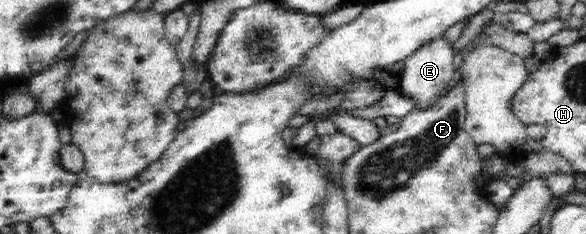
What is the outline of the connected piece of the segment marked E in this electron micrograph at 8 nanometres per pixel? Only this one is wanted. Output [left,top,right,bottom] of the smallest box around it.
[397,35,454,111]

